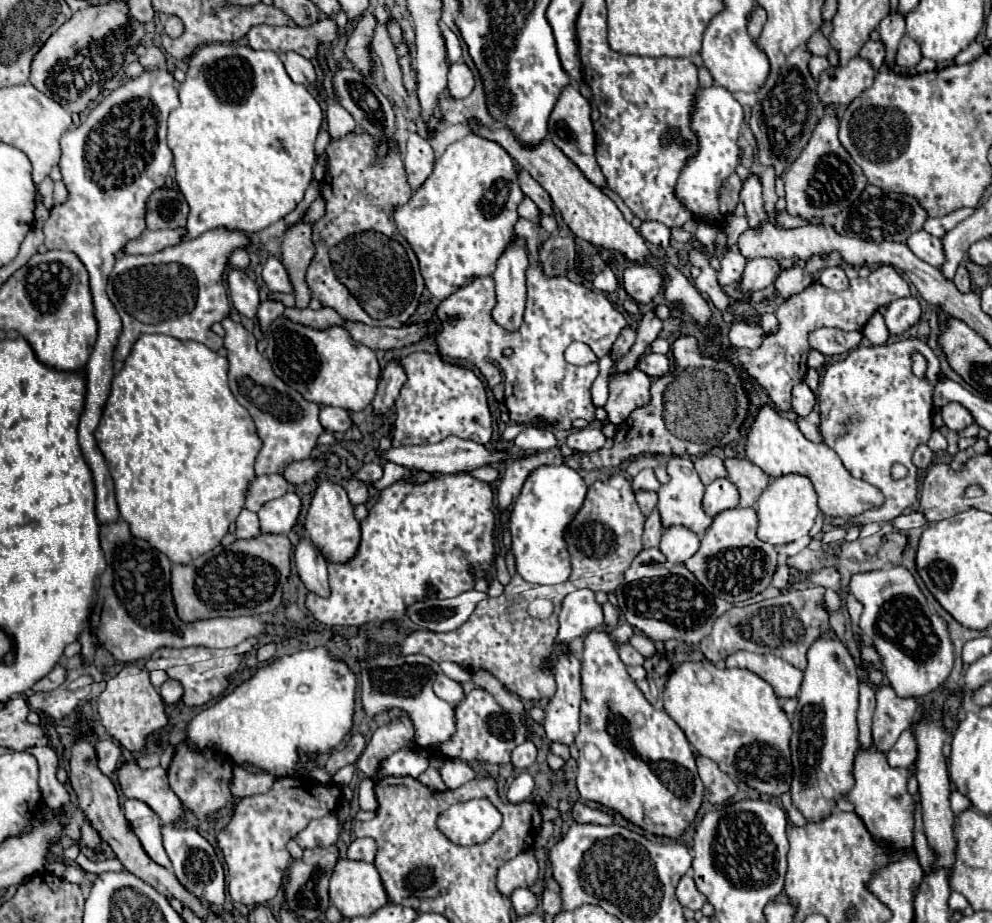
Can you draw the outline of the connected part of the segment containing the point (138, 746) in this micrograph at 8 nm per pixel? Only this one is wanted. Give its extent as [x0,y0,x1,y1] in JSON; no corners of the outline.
[97,666,167,752]

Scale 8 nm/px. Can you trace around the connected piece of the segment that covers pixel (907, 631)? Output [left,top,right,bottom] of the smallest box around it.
[849,566,953,698]

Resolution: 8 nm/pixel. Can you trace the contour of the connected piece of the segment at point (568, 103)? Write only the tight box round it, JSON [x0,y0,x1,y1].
[549,84,605,188]

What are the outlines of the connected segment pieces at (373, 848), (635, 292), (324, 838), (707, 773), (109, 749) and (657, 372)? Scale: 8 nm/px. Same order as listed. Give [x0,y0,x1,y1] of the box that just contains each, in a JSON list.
[[347,838,377,862],[623,264,661,306],[295,814,339,848],[695,754,737,804],[95,740,121,776],[637,352,669,380]]

